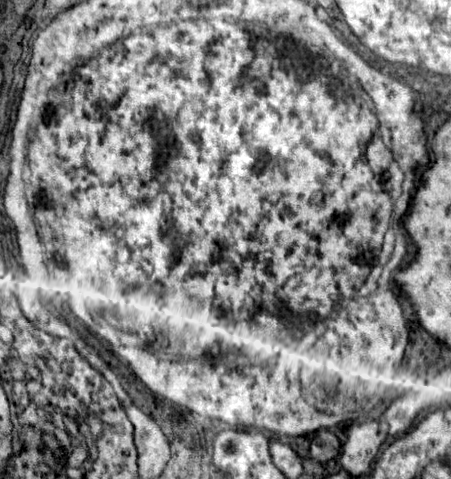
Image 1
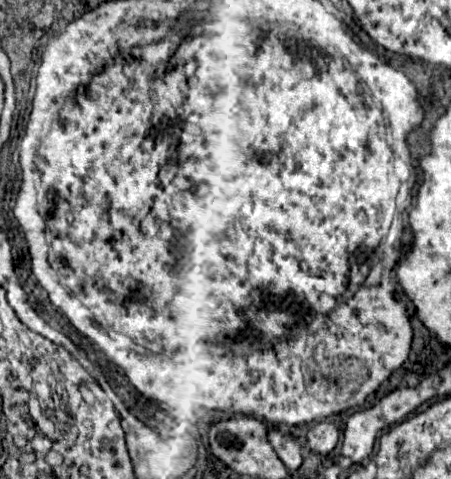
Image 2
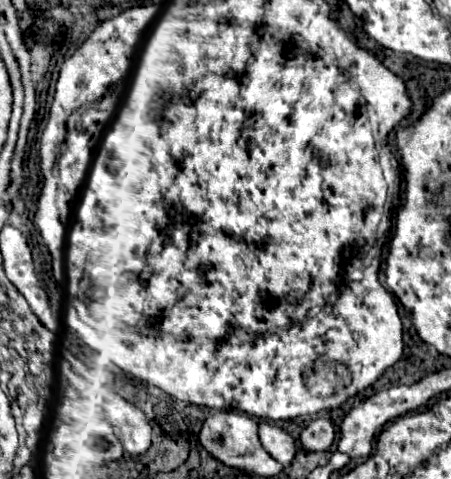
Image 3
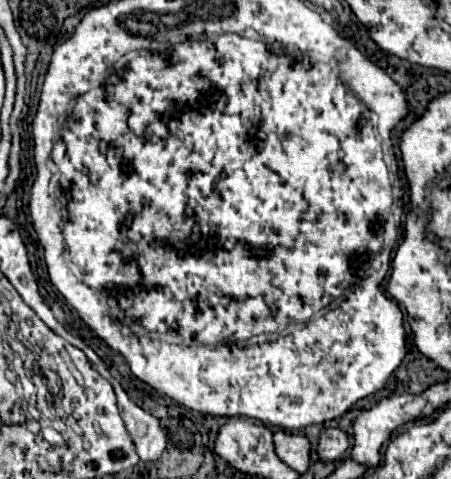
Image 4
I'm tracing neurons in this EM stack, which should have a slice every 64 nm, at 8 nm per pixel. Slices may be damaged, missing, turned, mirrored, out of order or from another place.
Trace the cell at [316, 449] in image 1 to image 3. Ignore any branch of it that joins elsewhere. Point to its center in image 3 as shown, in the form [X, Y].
[320, 434]

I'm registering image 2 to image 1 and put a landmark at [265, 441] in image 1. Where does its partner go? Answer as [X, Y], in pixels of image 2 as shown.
[260, 433]

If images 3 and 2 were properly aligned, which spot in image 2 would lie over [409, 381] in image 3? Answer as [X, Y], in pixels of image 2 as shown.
[414, 382]

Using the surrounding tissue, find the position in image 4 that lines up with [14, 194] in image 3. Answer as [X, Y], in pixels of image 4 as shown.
[2, 184]

